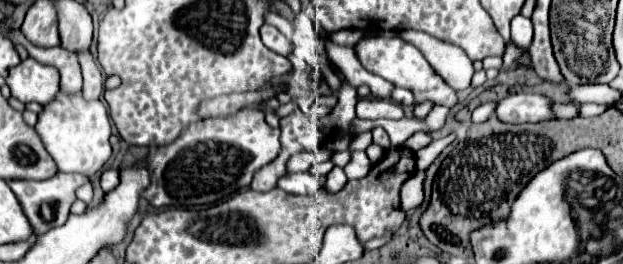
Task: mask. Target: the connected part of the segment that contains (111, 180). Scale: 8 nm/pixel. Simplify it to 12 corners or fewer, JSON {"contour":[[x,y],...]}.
{"contour":[[118,170],[102,172],[102,190],[110,192],[118,186]]}

